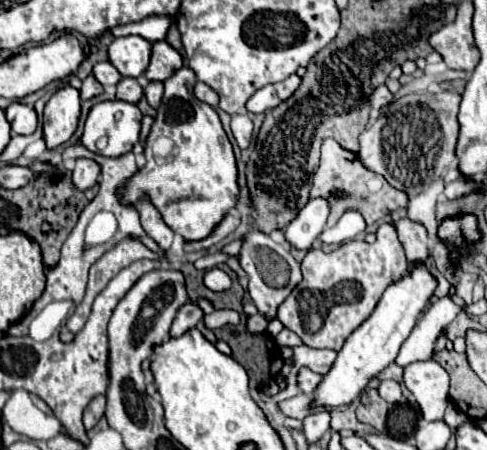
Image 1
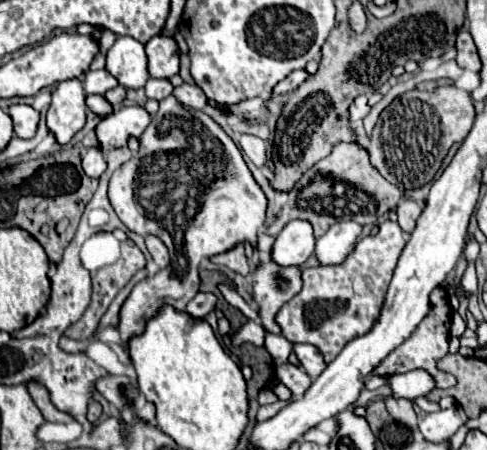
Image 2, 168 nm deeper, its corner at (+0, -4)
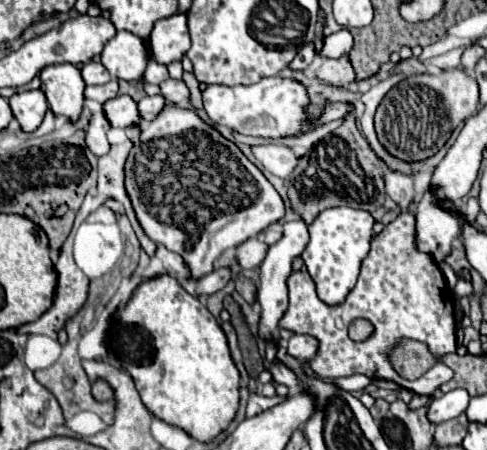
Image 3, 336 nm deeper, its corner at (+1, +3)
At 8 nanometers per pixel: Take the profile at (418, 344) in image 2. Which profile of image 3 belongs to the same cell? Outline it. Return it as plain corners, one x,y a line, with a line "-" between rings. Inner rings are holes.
400,214
394,222
384,226
378,236
374,236
372,248
362,262
358,284
348,294
344,304
328,306
320,302
314,282
306,270
292,272
286,284
290,306
280,320
280,328
298,334
310,334
318,340
318,352
308,362
316,376
341,378
364,374
372,380
392,380
402,388
426,396
432,396
444,382
452,378
452,370
442,362
442,356
456,352
454,296
436,260
414,248
414,214
-
356,318
364,318
376,328
376,332
366,342
354,342
348,336
348,326
-
402,338
424,342
436,358
436,364
414,382
398,376
386,358
388,350

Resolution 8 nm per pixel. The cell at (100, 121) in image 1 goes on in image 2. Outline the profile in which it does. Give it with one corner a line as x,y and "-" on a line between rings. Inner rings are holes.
129,105
113,111
111,115
103,117
95,127
97,143
101,149
109,147
127,147
129,137
139,139
141,133
147,129
151,117
143,107

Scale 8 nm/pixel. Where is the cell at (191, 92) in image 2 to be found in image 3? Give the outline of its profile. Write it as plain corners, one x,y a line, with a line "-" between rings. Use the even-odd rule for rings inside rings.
174,78
164,80
160,84
160,92
168,102
172,102
176,106
186,106
188,104
188,94
190,92
188,92
188,88
182,80
174,80

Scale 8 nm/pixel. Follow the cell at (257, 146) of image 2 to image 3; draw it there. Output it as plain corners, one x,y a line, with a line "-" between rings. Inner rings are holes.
278,144
256,146
252,148
252,152
258,158
258,162
278,178
288,178
292,170
298,166
298,158
286,146
278,146

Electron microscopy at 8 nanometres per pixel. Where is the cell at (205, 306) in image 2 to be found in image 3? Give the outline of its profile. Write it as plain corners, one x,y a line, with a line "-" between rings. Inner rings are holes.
214,268
210,274
202,276
198,282
196,282
196,294
214,294
218,290
222,290
226,286
226,282
232,278
232,270
230,268

